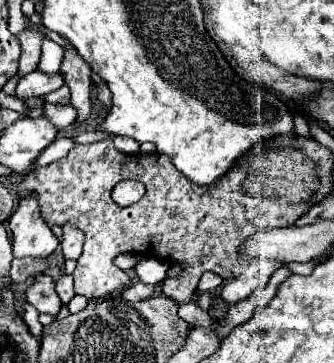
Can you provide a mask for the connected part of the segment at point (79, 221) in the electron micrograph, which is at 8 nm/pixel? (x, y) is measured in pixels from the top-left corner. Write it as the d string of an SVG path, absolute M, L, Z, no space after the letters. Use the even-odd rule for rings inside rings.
M112 138L74 146L68 156L54 160L46 168L26 172L18 184L18 196L26 198L30 194L36 194L40 214L48 226L74 224L86 236L82 258L74 270L76 294L102 298L127 287L128 274L116 268L112 260L122 252L132 252L182 266L178 276L168 278L164 284L164 296L174 302L188 302L204 272L214 272L222 278L240 276L244 262L238 258L238 246L250 234L258 234L258 230L290 228L310 210L312 202L288 202L299 203L314 195L284 192L280 182L278 192L254 192L254 146L214 186L194 186L194 182L174 170L170 158L160 154L122 154L114 148ZM166 168L172 172L166 172ZM122 180L138 180L146 188L142 200L128 208L118 206L110 198L112 188ZM256 195L279 198L256 200Z

